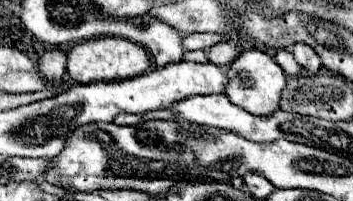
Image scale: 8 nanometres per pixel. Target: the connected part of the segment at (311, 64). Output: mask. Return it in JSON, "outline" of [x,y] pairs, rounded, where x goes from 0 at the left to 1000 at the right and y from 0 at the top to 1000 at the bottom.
{"outline":[[[833,224],[827,234],[827,274],[839,284],[844,323],[856,323],[867,353],[901,363],[901,343],[907,343],[907,284],[890,264],[890,244],[878,244],[873,224]]]}

